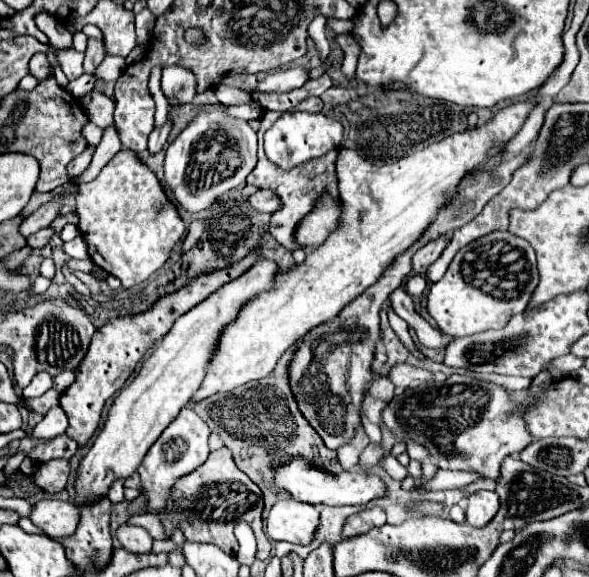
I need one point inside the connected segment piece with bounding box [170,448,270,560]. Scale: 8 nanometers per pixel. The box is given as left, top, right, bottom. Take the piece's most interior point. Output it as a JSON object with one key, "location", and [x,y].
{"location":[200,502]}

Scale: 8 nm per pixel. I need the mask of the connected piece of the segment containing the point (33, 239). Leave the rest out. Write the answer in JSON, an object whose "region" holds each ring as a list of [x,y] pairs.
{"region":[[[42,228],[42,230],[38,230],[36,234],[32,234],[32,236],[26,238],[26,246],[34,248],[34,250],[36,250],[36,248],[44,248],[52,236],[54,236],[54,232],[52,232],[50,228]]]}

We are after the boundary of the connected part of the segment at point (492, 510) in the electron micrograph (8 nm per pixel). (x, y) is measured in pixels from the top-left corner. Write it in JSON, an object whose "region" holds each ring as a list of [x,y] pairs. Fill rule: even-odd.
{"region":[[[480,490],[468,498],[466,522],[474,528],[482,528],[496,516],[496,512],[498,512],[498,494]]]}

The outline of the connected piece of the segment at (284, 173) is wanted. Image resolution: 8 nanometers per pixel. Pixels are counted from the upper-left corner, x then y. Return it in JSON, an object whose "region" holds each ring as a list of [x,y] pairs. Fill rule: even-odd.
{"region":[[[278,111],[266,112],[266,116],[262,118],[262,128],[257,131],[258,136],[258,150],[257,150],[257,164],[256,168],[250,172],[248,176],[248,184],[256,186],[256,188],[268,188],[268,190],[274,190],[284,208],[274,212],[272,214],[272,222],[270,222],[270,232],[274,236],[276,242],[280,242],[284,248],[288,248],[290,252],[298,248],[298,242],[296,242],[296,228],[300,224],[300,220],[310,214],[318,202],[318,198],[326,192],[328,196],[332,198],[338,198],[338,176],[336,176],[336,156],[338,156],[338,150],[332,150],[330,154],[326,156],[320,156],[320,158],[314,158],[314,160],[308,160],[306,164],[300,164],[300,166],[294,166],[290,170],[282,170],[278,168],[276,164],[272,164],[270,160],[266,160],[266,154],[263,148],[263,137],[265,132],[280,118],[281,113]]]}

